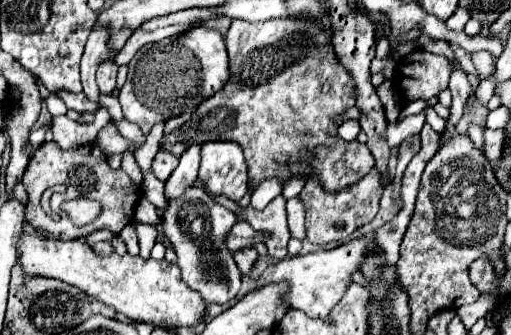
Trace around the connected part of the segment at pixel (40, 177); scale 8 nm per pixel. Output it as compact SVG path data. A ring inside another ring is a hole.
M55 141L43 143L31 157L27 171L23 175L23 185L27 189L29 195L29 203L27 203L27 213L25 219L39 231L49 233L51 237L57 237L61 241L69 241L69 239L79 239L85 237L91 231L97 229L109 229L111 233L119 233L127 223L133 221L133 209L135 203L139 201L139 187L131 183L131 179L127 177L127 173L123 169L109 169L105 155L101 153L101 149L97 149L95 143L89 143L85 147L73 149L73 151L65 151L61 149ZM57 183L65 183L67 189L71 189L71 199L91 199L101 203L101 213L87 225L77 227L69 215L63 215L61 221L53 221L43 209L41 209L41 195L47 187L53 187Z

